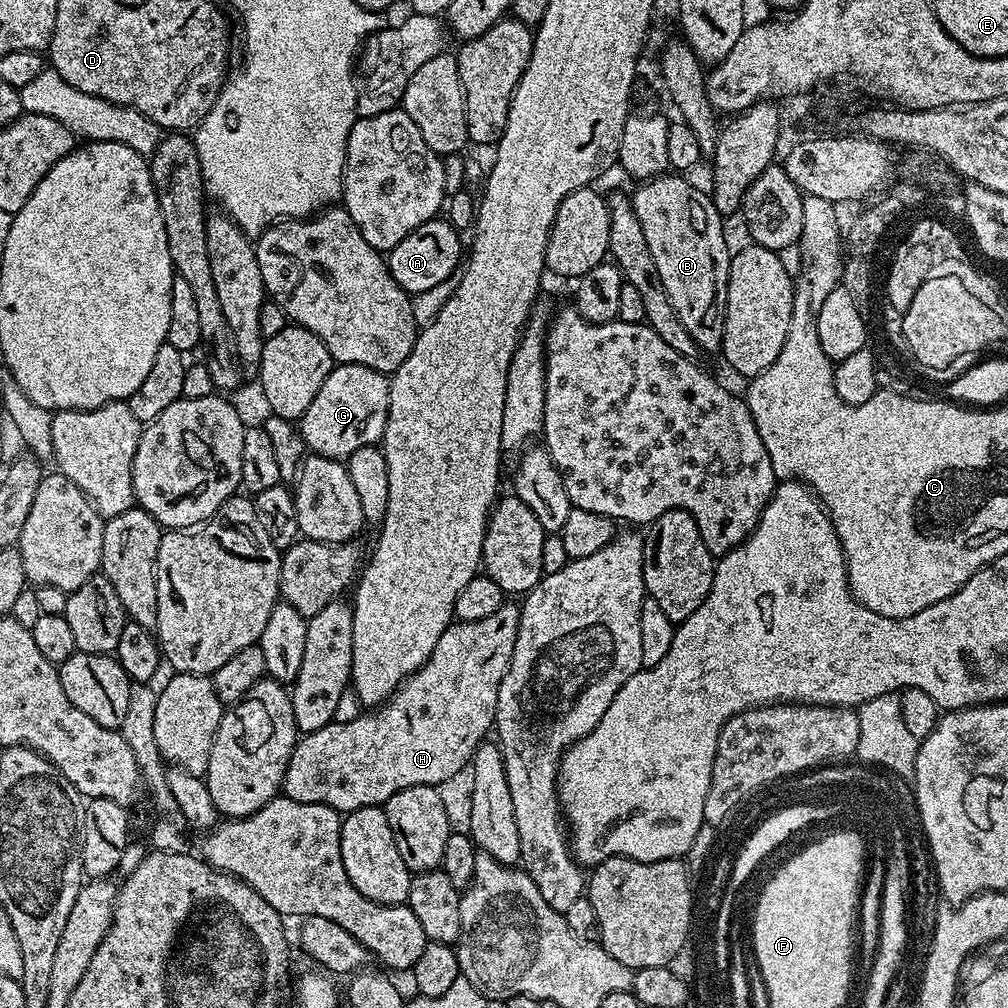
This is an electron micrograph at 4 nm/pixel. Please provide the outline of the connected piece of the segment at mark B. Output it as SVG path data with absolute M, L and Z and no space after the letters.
M661 174L643 181L636 193L631 193L633 212L641 223L642 233L650 250L650 257L657 267L662 286L669 296L669 304L674 308L679 322L686 328L699 351L721 351L724 342L724 307L728 293L728 271L732 265L732 256L728 252L728 240L724 237L725 217L714 206L711 195L704 192L680 174Z

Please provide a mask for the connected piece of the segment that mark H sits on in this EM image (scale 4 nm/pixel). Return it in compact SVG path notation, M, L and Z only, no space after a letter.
M506 602L498 610L494 610L494 614L489 614L487 618L478 618L478 622L466 622L465 620L456 620L455 622L449 624L447 630L442 634L442 638L438 638L438 646L434 646L434 654L430 654L430 658L423 664L420 669L415 672L414 675L408 677L403 684L397 688L396 693L394 693L389 700L385 700L383 704L379 705L371 714L364 714L368 716L356 716L353 720L348 720L345 724L340 724L341 722L333 722L322 726L322 730L314 730L313 732L301 735L296 742L296 748L290 754L290 762L286 766L286 774L284 775L284 782L282 785L283 795L289 796L294 802L310 802L311 804L325 804L331 808L335 808L337 812L341 814L347 814L358 810L359 808L365 808L366 806L383 806L386 801L389 800L394 794L398 794L398 790L406 790L406 786L444 786L447 780L452 780L460 771L467 769L469 767L470 761L474 753L476 752L476 747L480 744L485 743L486 737L484 736L487 732L491 733L493 731L496 722L496 707L498 706L498 686L502 686L502 678L506 674L506 670L510 666L510 658L514 654L514 642L518 638L518 622L520 621L520 604L514 602Z

